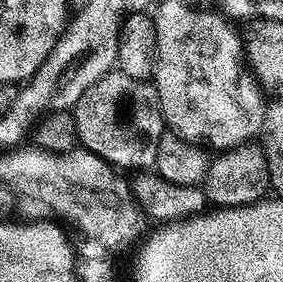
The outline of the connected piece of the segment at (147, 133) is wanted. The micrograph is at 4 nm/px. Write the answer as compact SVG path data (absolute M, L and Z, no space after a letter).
M117 68L110 70L72 108L78 142L81 149L90 150L111 166L121 167L121 162L135 162L138 168L150 168L157 163L158 145L167 129L166 119L162 117L162 105L153 81L133 78Z

